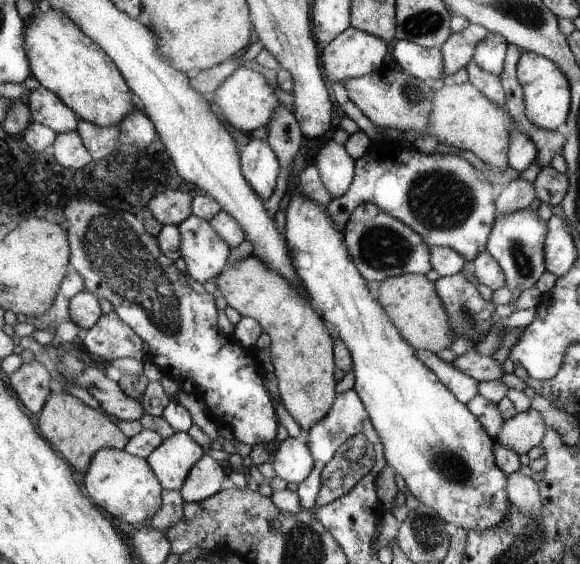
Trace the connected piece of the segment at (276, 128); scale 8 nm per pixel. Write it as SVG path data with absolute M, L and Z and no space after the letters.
M281 105L281 109L277 109L277 117L273 117L273 125L266 125L268 129L268 137L266 139L267 143L270 145L271 149L275 153L280 166L280 173L275 185L275 190L273 194L265 200L265 208L271 217L274 217L280 208L280 203L284 194L287 192L287 187L290 183L290 174L292 173L294 167L294 159L297 152L300 150L302 145L303 133L299 127L299 123L295 119L295 116L289 112L286 107Z

